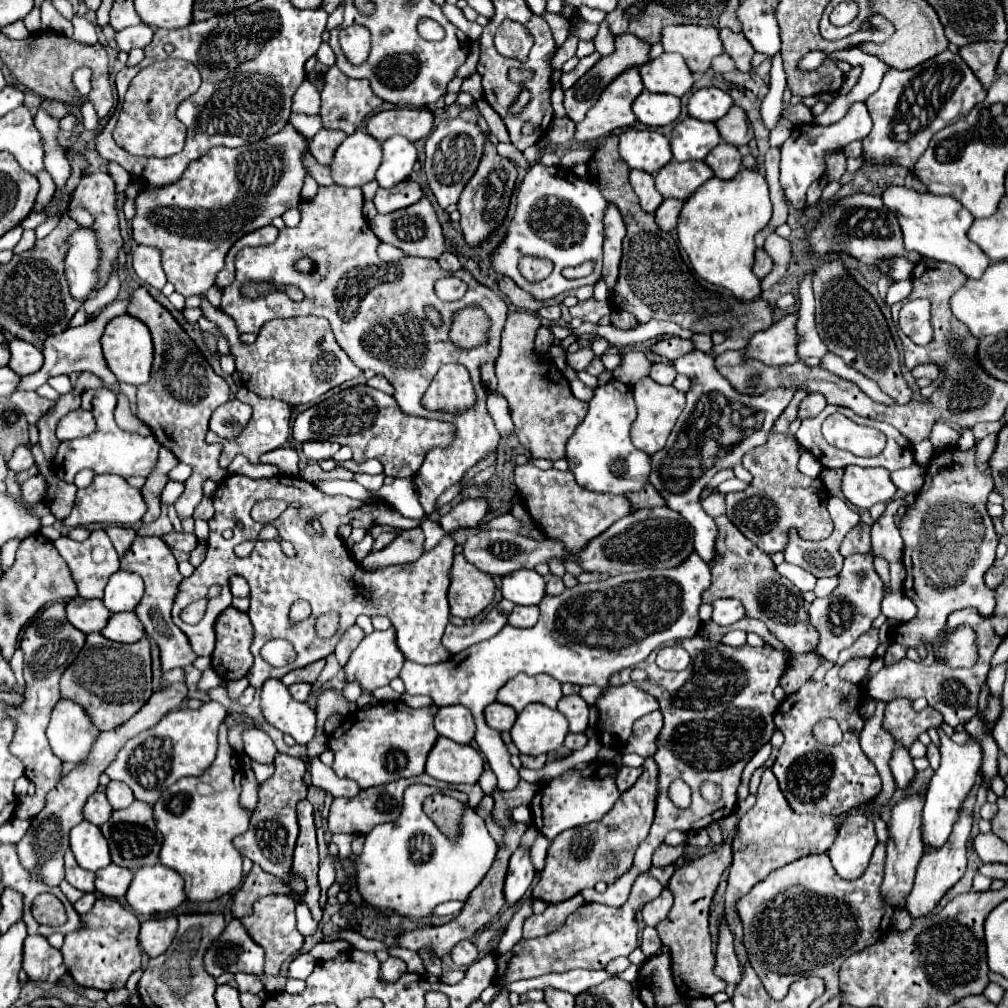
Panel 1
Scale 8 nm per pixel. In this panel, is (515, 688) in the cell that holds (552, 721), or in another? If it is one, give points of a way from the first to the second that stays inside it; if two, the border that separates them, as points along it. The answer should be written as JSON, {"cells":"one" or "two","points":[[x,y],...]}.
{"cells":"two","points":[[518,713],[521,713],[528,705],[530,705],[530,703],[543,703],[544,705],[550,707],[550,709],[557,708]]}

